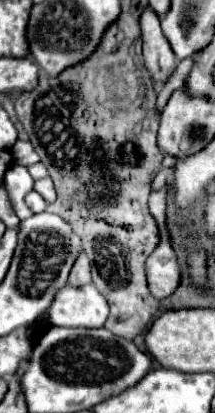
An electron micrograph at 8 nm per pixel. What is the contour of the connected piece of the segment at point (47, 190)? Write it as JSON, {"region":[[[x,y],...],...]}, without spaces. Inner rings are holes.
{"region":[[[46,177],[46,179],[40,179],[34,183],[34,191],[38,191],[46,203],[54,203],[56,199],[56,191],[54,191],[54,185],[52,185],[52,179]]]}

